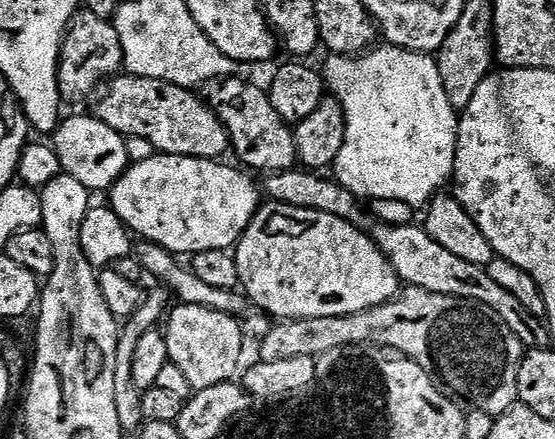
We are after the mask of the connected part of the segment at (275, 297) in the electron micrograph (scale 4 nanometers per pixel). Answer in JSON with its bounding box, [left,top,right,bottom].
[233,202,401,321]

